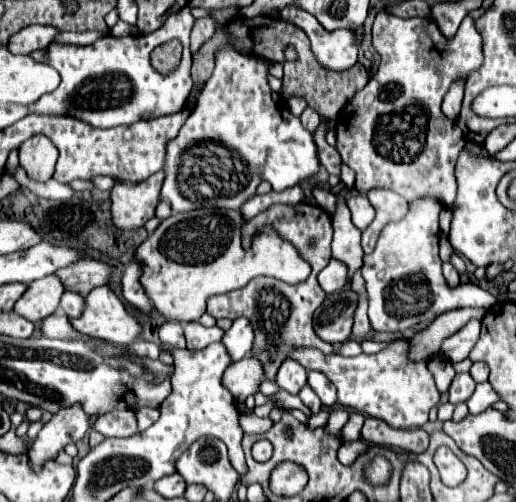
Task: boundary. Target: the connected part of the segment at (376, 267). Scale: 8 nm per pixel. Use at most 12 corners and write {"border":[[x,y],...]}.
{"border":[[421,199],[363,257],[369,321],[405,331],[497,297],[449,287],[443,205]]}

